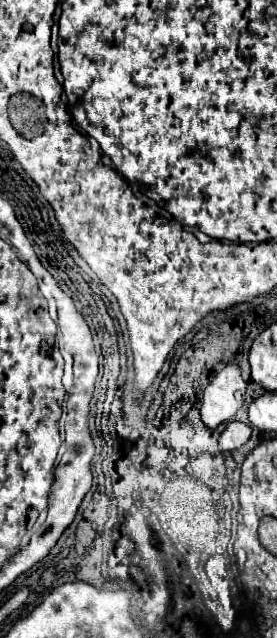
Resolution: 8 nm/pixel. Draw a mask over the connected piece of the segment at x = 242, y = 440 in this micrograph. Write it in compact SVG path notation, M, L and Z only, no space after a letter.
M228 422L226 430L220 434L220 450L222 452L230 452L230 450L236 450L238 446L246 444L250 440L250 434L252 434L252 428L244 422Z

